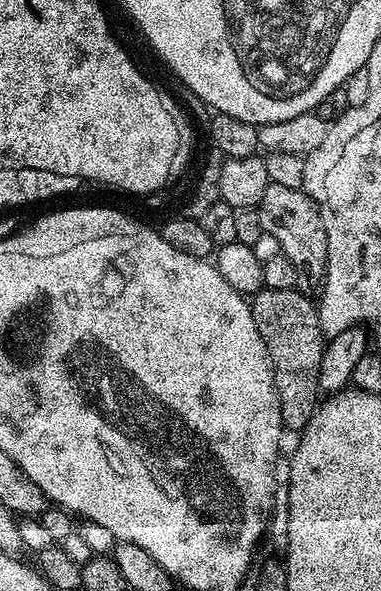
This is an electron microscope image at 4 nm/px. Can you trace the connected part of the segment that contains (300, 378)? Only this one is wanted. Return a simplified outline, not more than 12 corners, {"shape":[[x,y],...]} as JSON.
{"shape":[[299,289],[250,300],[281,421],[302,432],[321,402],[325,336]]}

